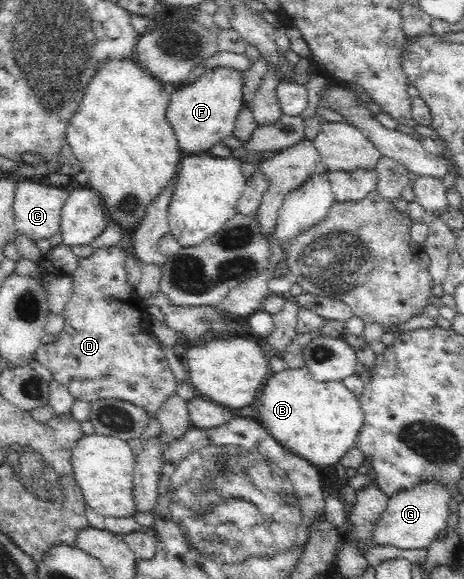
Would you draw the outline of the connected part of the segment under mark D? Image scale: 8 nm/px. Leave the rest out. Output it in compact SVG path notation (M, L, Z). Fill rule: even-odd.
M117 246L94 249L87 258L79 258L73 272L60 273L71 280L71 294L63 306L63 329L52 347L37 349L37 362L53 373L55 381L65 385L76 399L121 399L143 407L152 414L177 392L177 380L169 368L162 345L153 339L151 319L145 300L127 285L125 256Z

